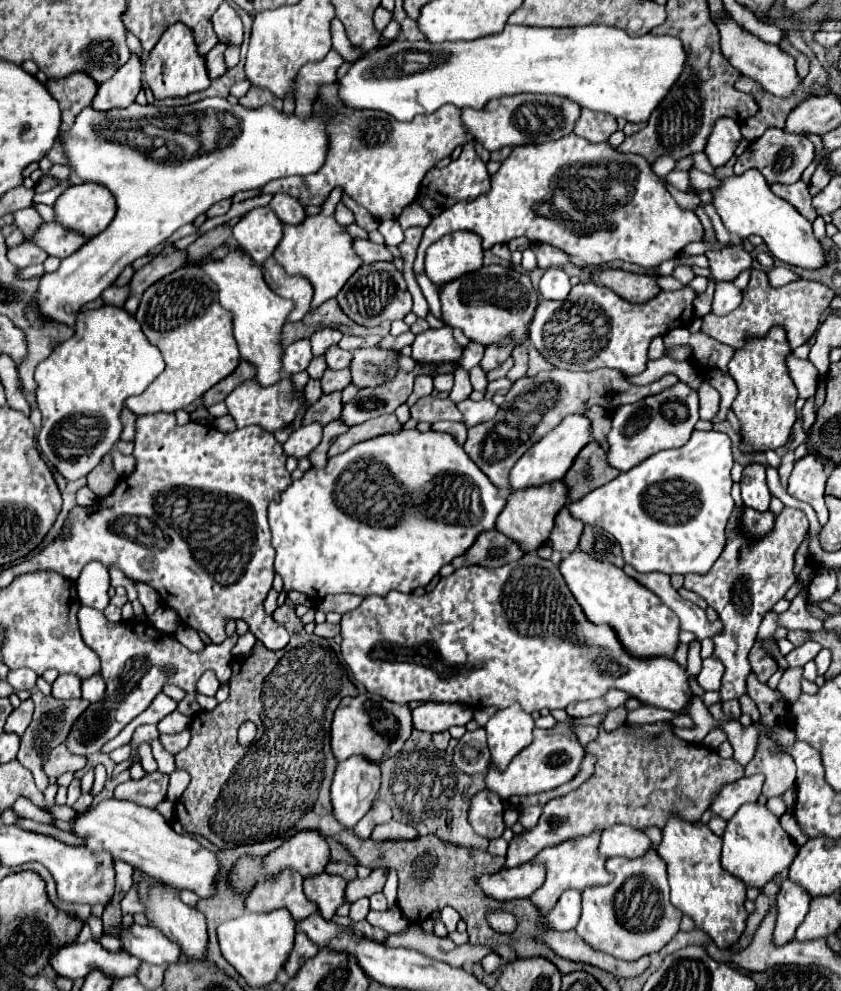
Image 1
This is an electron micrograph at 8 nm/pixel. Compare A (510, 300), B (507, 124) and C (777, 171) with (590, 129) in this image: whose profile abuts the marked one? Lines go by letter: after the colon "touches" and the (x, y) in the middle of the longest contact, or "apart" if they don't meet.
A: apart
B: touches (575, 120)
C: apart

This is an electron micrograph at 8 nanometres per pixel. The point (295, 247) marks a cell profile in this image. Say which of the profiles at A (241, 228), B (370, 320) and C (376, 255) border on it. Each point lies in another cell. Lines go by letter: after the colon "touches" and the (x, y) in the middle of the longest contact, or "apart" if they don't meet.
A: touches (279, 241)
B: touches (347, 279)
C: touches (355, 252)

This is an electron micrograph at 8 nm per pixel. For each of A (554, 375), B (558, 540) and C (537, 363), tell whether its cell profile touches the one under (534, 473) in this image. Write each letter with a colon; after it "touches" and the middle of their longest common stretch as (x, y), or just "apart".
A: touches (538, 441)
B: apart
C: apart

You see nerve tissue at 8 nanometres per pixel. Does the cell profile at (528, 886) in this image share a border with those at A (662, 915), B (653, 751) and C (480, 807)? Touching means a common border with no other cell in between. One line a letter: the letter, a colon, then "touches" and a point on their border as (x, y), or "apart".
A: apart
B: touches (519, 865)
C: apart

